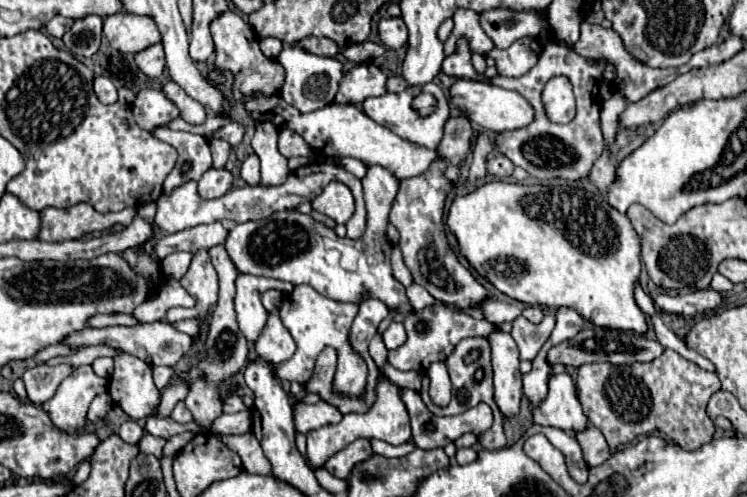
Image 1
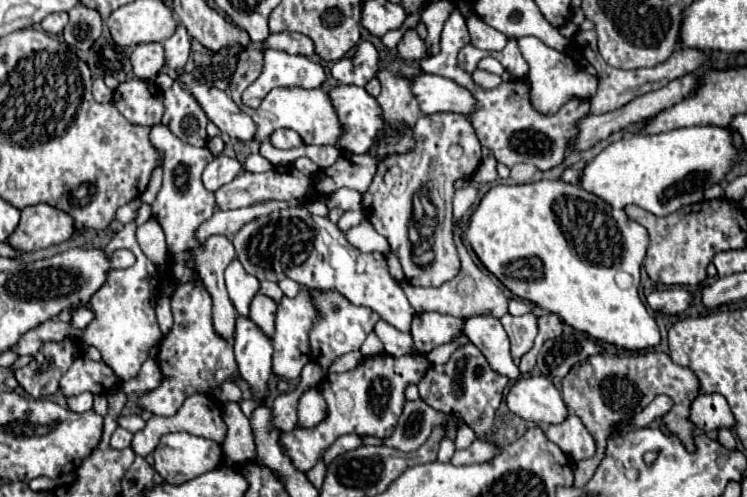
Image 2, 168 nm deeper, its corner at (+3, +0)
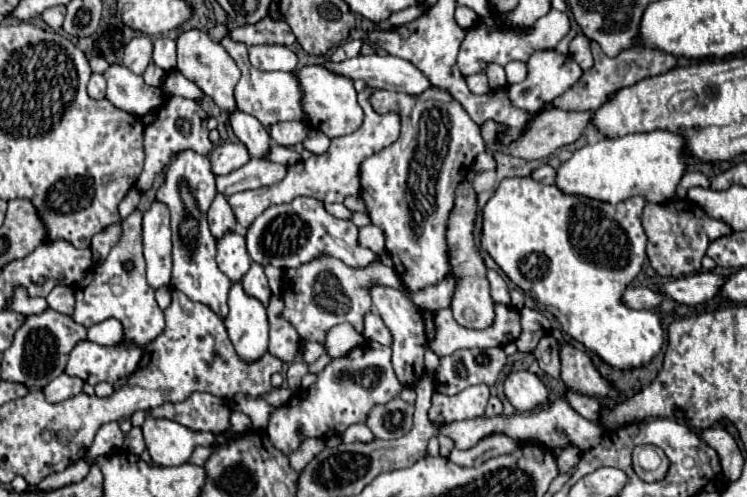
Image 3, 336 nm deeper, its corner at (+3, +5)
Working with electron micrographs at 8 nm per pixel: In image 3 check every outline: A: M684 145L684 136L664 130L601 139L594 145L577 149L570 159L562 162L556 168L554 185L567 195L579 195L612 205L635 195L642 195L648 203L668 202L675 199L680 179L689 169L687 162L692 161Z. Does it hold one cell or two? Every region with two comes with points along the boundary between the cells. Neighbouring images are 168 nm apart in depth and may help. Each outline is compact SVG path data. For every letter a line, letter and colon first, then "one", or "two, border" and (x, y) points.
A: one

